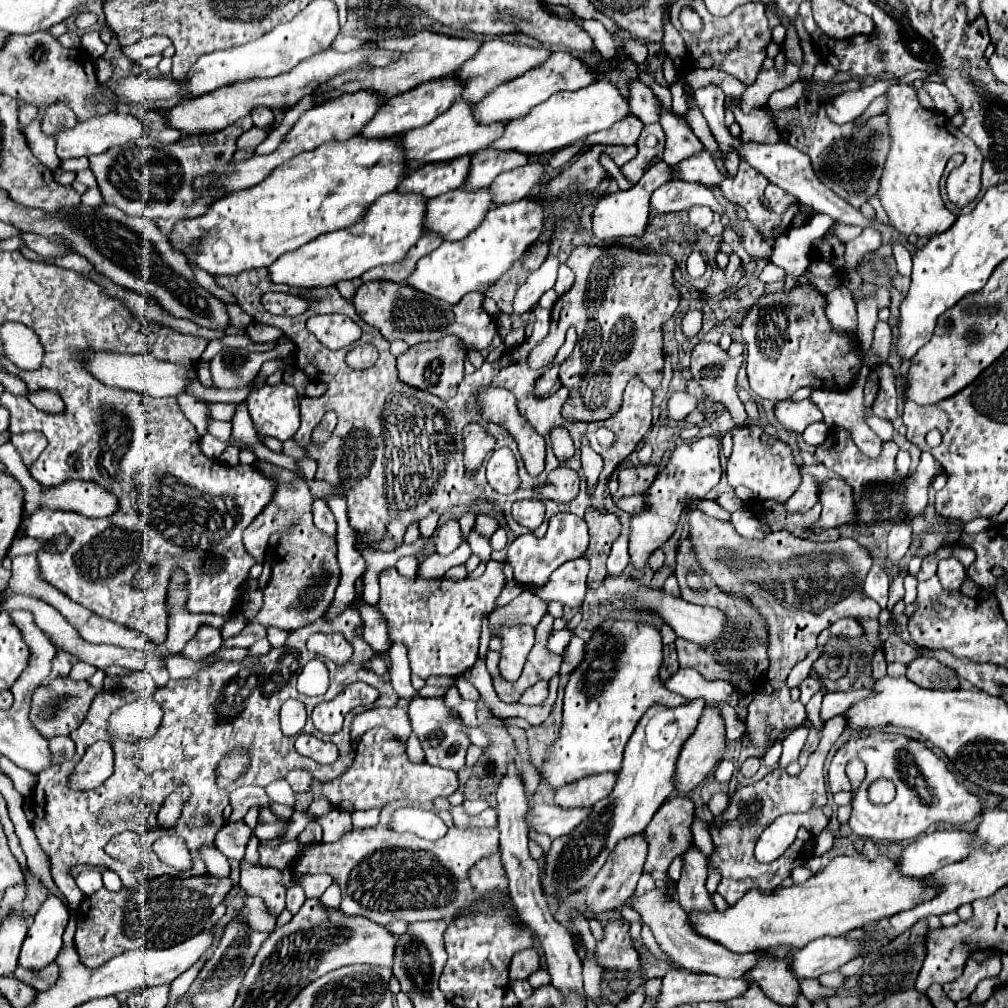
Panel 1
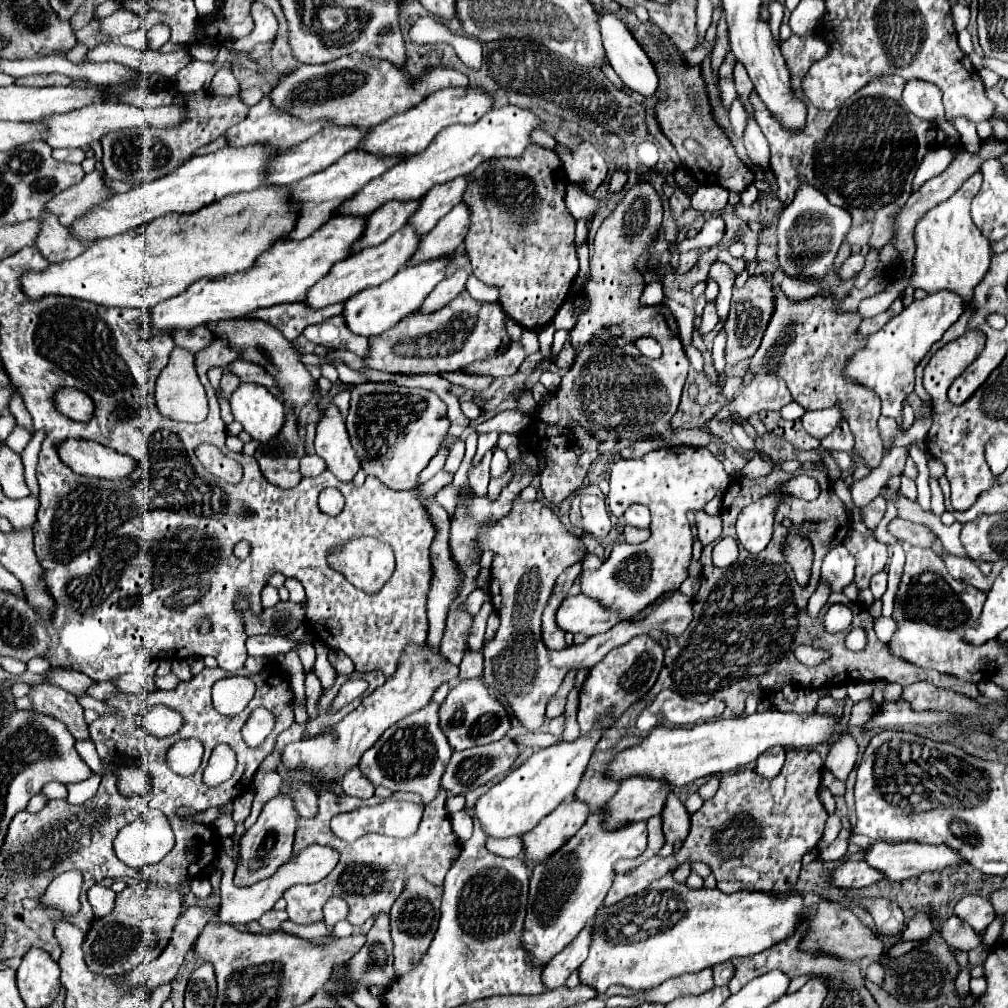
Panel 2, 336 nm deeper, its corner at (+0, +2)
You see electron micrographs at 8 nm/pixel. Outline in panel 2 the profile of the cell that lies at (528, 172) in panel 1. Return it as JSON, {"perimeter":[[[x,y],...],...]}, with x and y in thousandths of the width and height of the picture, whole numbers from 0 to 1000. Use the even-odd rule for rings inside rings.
{"perimeter":[[[456,200],[433,222],[433,226],[429,226],[429,230],[419,234],[419,242],[415,244],[415,250],[411,250],[411,254],[407,256],[407,264],[438,254],[448,254],[456,240],[460,240],[464,224],[466,208],[460,200]]]}

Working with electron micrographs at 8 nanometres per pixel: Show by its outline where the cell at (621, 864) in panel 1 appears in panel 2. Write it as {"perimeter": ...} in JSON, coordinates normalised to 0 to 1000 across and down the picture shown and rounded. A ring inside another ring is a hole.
{"perimeter":[[[581,919],[573,931],[562,938],[560,944],[556,944],[554,948],[550,948],[542,960],[538,962],[538,974],[542,976],[544,982],[556,980],[562,976],[563,968],[575,960],[575,956],[581,952],[583,948],[583,940],[585,940],[585,923],[587,919]]]}

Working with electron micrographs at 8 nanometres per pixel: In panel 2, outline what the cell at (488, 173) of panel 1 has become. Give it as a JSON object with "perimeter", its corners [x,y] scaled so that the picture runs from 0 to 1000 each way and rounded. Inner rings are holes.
{"perimeter":[[[456,175],[454,179],[446,179],[446,183],[435,183],[427,187],[427,190],[417,198],[415,210],[411,210],[405,218],[411,228],[421,234],[425,232],[438,214],[442,214],[452,202],[458,200],[458,192],[462,188],[462,179]]]}

